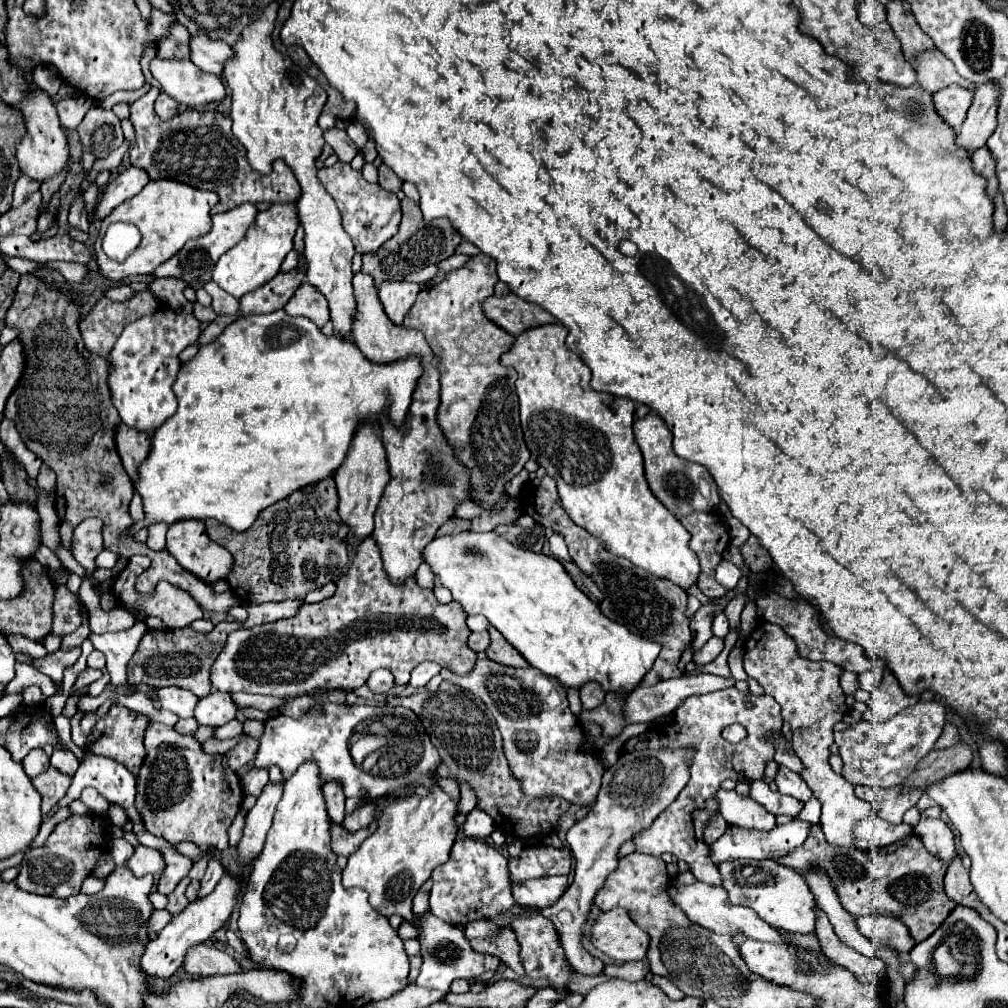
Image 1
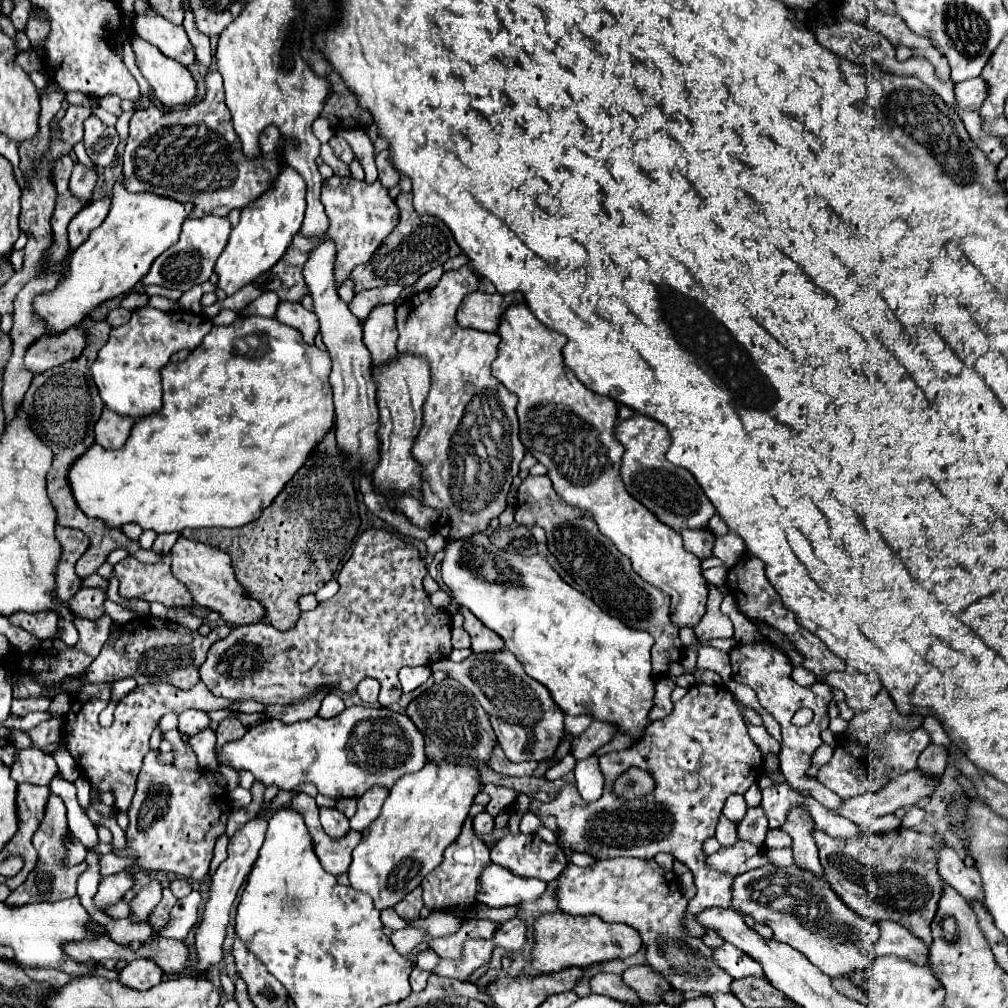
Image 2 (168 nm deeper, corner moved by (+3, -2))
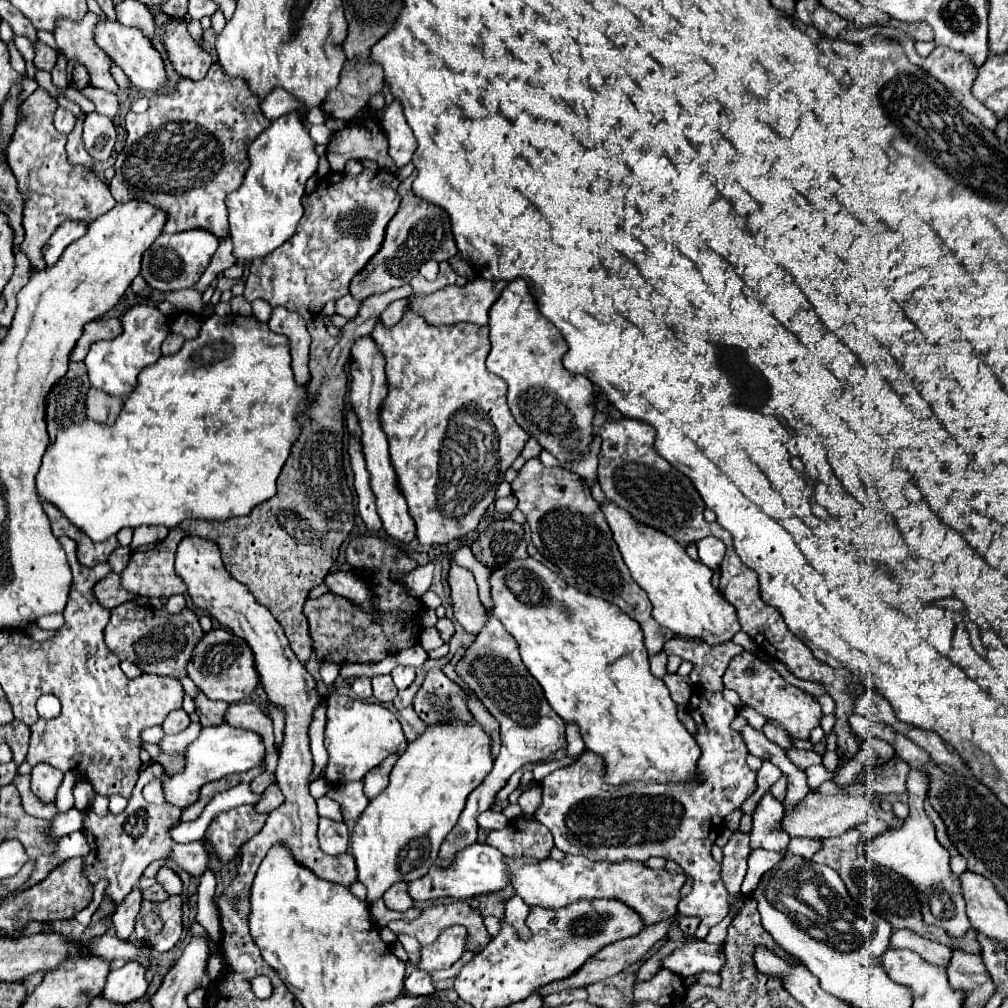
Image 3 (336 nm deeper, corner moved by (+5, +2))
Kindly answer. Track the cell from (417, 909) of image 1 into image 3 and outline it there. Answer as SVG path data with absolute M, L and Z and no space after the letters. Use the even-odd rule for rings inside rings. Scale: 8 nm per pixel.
M398 883L398 885L392 885L384 895L382 895L384 903L388 909L392 911L408 911L412 907L412 899L406 891L406 883Z

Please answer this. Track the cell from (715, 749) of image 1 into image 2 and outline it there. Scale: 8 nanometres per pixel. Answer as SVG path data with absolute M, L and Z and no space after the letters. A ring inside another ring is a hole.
M692 685L688 695L674 703L674 711L666 719L648 725L648 737L644 737L640 745L600 757L606 789L598 801L586 803L574 785L566 785L552 803L534 805L534 811L538 815L556 817L562 833L558 839L560 847L584 851L596 859L652 859L656 853L664 851L688 865L698 893L688 903L684 925L690 935L702 937L706 929L694 921L694 915L706 907L730 907L732 885L730 875L708 871L702 843L714 835L726 797L732 793L746 793L748 787L756 783L762 761L762 753L748 735L746 721L734 705L734 695L724 685ZM632 765L654 775L656 791L646 799L624 803L610 793L610 785Z

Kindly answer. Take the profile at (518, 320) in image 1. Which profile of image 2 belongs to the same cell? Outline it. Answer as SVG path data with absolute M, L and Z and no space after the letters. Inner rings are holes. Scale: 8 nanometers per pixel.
M470 293L464 297L456 319L462 327L472 327L478 331L498 333L498 325L502 321L502 313L516 303L524 303L524 297L520 293L508 293L508 295L486 295L486 293Z

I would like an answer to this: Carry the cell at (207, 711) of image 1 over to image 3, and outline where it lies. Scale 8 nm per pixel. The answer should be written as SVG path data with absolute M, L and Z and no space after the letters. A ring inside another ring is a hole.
M172 711L166 721L162 723L162 729L166 735L176 735L180 731L184 731L190 725L190 717L186 711Z

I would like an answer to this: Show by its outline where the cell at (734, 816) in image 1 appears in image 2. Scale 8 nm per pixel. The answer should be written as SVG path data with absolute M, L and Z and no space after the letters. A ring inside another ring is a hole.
M768 829L766 833L766 847L788 847L792 839L782 829Z

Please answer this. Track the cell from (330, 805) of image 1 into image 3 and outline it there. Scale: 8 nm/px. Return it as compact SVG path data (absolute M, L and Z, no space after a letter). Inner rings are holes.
M320 819L320 827L318 827L318 843L322 853L338 857L342 853L348 851L348 829L344 823L336 823L330 819Z

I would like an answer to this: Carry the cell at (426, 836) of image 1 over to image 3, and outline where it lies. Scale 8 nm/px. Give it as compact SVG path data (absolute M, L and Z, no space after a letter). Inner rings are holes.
M472 719L470 723L466 723L466 721L458 721L458 723L456 723L456 721L446 721L446 723L438 723L438 725L428 725L428 729L426 729L422 735L418 735L416 741L408 743L406 751L400 755L398 763L394 765L394 769L392 769L392 773L390 773L390 783L388 783L388 787L386 787L378 797L374 797L374 799L368 803L368 807L362 811L360 819L356 821L354 831L352 831L352 837L350 837L350 839L352 839L352 855L354 855L354 861L356 861L356 867L358 867L358 881L368 889L368 897L366 897L368 903L380 899L380 897L384 895L384 891L390 889L390 885L394 885L394 883L398 883L398 881L410 883L410 881L414 881L414 879L418 879L418 877L424 877L424 875L428 873L430 865L432 865L434 859L438 857L438 849L440 849L444 837L446 837L446 835L452 831L452 827L456 825L456 821L458 821L458 817L460 817L460 813L462 813L462 809L464 809L466 797L484 781L484 777L492 771L492 765L494 765L492 739L486 735L486 731L482 729L482 725L480 725L476 719Z

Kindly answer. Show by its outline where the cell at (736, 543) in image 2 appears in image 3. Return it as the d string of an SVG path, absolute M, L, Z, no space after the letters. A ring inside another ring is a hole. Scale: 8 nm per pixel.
M704 537L700 541L696 541L696 547L698 547L698 557L704 565L708 565L710 569L718 569L720 563L722 563L722 557L724 557L724 543L716 537Z

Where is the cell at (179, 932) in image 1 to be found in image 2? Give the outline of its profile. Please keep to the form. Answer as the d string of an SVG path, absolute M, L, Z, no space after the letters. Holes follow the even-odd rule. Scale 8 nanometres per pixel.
M132 961L128 963L122 973L120 973L120 981L132 989L150 989L154 985L158 985L162 981L164 971L154 963L154 961Z

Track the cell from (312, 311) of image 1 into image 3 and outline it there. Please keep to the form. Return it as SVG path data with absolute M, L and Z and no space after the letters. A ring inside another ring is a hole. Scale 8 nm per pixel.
M282 307L272 311L272 317L268 321L268 327L274 333L286 335L290 341L290 355L292 355L292 371L298 385L308 383L310 371L308 371L308 347L310 347L310 335L306 331L306 323L298 313L286 311Z

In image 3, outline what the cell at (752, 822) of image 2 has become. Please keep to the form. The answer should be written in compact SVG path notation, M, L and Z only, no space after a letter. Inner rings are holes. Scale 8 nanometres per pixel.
M734 833L732 839L726 843L724 851L724 861L722 861L722 881L728 889L728 909L734 907L736 895L740 893L740 885L746 875L746 861L750 855L750 845L748 845L748 835L746 833Z

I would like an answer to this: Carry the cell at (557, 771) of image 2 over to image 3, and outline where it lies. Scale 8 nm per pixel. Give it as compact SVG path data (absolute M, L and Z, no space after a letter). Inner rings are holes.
M540 784L526 790L518 799L518 805L521 807L524 815L534 814L542 801L542 787Z

